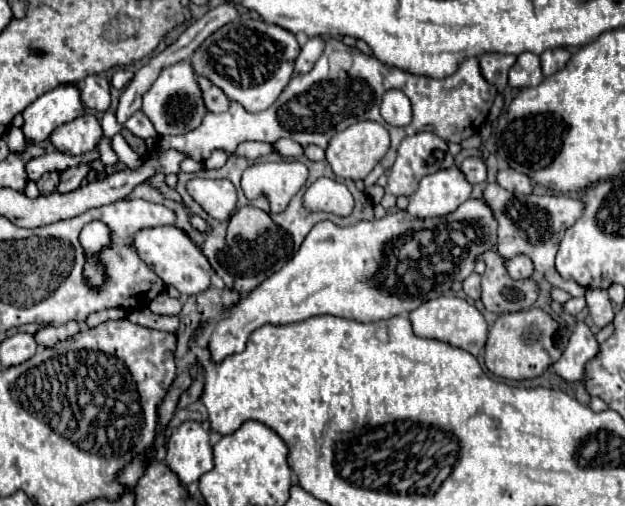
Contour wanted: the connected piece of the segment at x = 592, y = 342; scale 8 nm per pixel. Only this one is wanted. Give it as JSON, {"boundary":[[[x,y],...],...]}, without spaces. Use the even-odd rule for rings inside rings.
{"boundary":[[[577,323],[567,349],[553,369],[565,381],[585,381],[585,365],[597,357],[597,353],[599,341],[595,339],[595,333],[585,323]]]}

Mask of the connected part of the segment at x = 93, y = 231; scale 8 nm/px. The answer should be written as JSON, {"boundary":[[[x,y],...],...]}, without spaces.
{"boundary":[[[91,221],[83,227],[79,239],[81,243],[85,243],[85,251],[99,251],[109,243],[109,229],[99,221]]]}

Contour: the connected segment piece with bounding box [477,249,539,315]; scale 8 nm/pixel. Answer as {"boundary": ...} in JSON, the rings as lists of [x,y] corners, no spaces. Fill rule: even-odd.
{"boundary":[[[491,249],[489,253],[481,253],[477,259],[487,263],[481,279],[481,301],[487,311],[503,315],[533,307],[539,297],[539,285],[533,279],[511,279],[503,265],[503,259],[497,255],[495,249]]]}

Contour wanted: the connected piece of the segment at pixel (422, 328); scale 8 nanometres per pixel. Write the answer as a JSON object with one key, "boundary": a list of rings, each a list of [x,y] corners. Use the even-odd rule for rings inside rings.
{"boundary":[[[437,297],[433,301],[425,301],[421,307],[417,307],[411,315],[409,315],[411,323],[413,323],[413,331],[417,337],[421,339],[437,339],[437,341],[445,341],[447,345],[459,347],[469,351],[471,355],[481,355],[485,349],[485,341],[487,341],[487,333],[489,333],[489,325],[485,321],[485,317],[481,315],[481,311],[471,305],[465,299],[459,297]]]}

